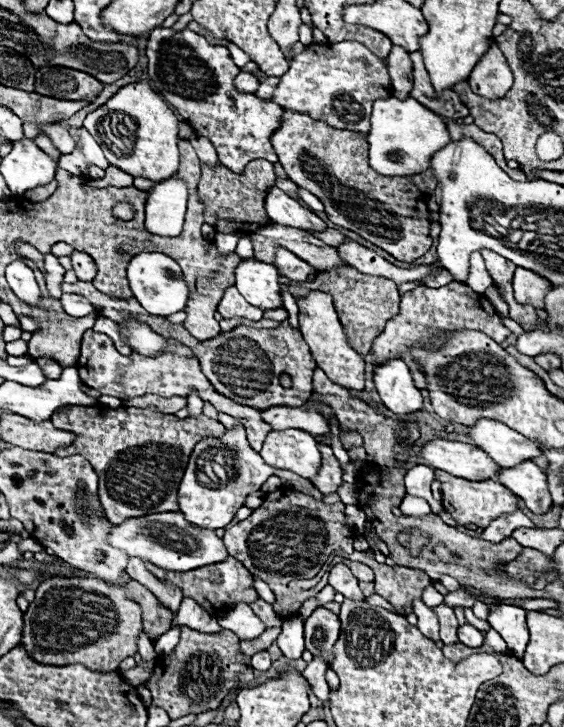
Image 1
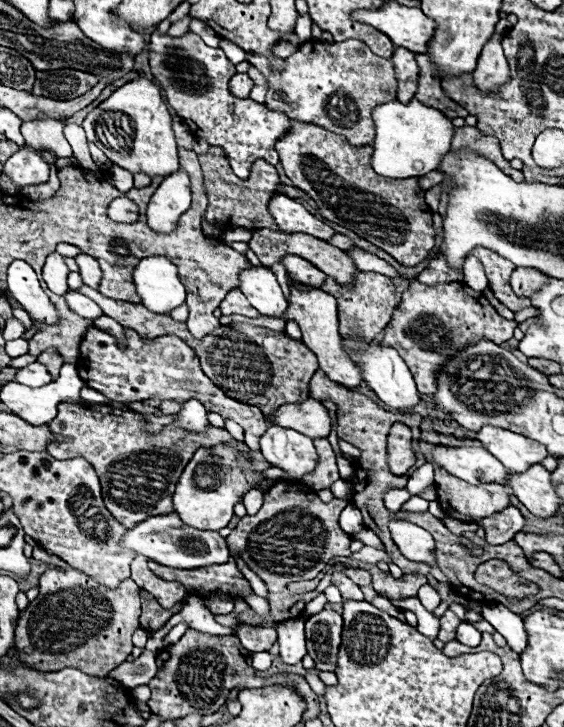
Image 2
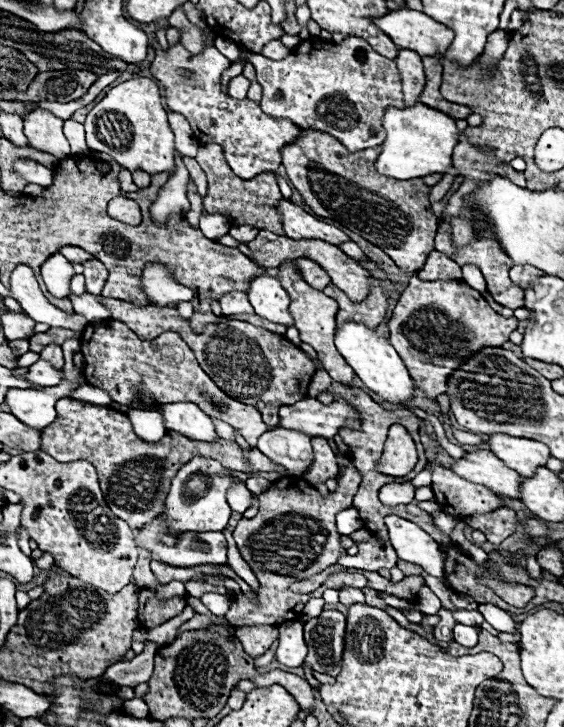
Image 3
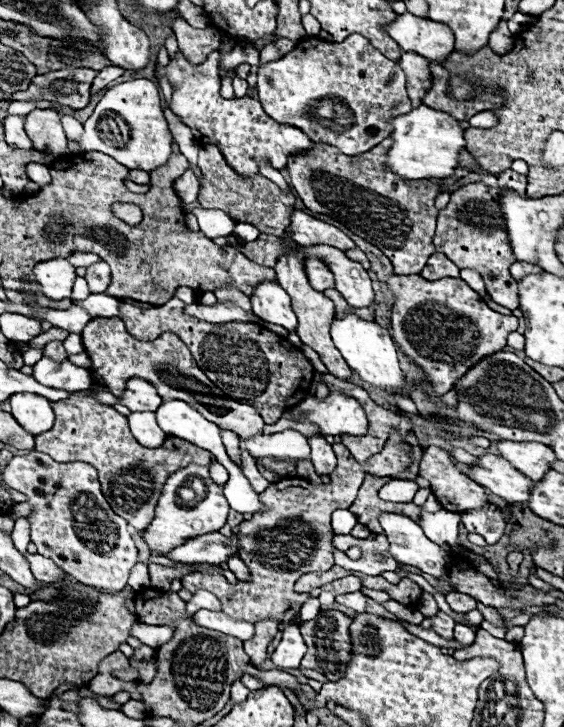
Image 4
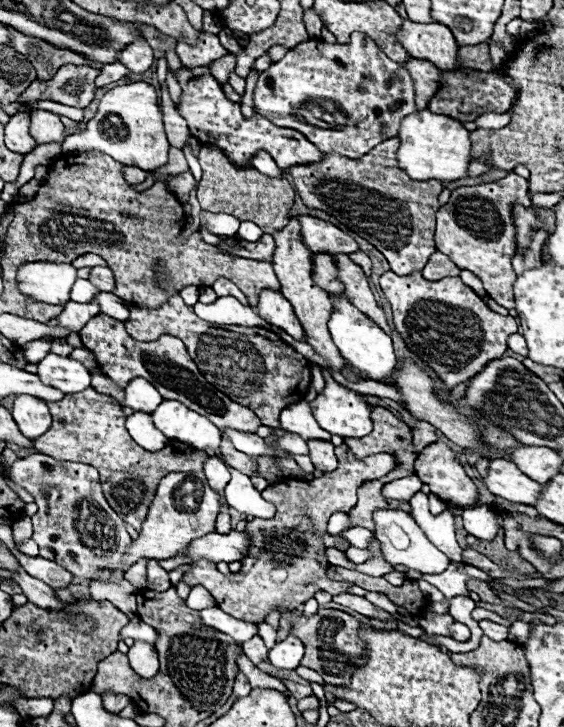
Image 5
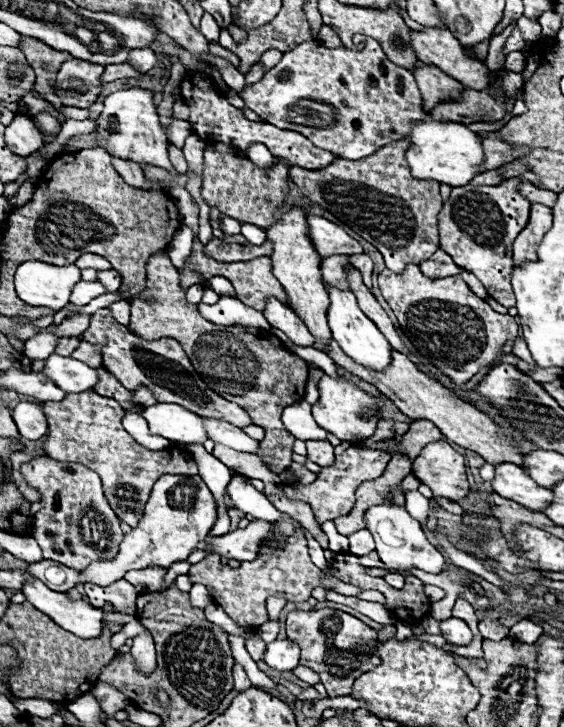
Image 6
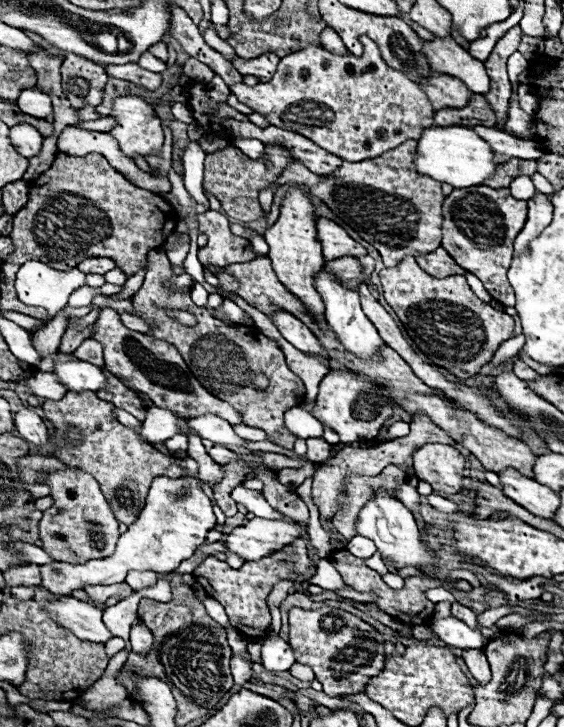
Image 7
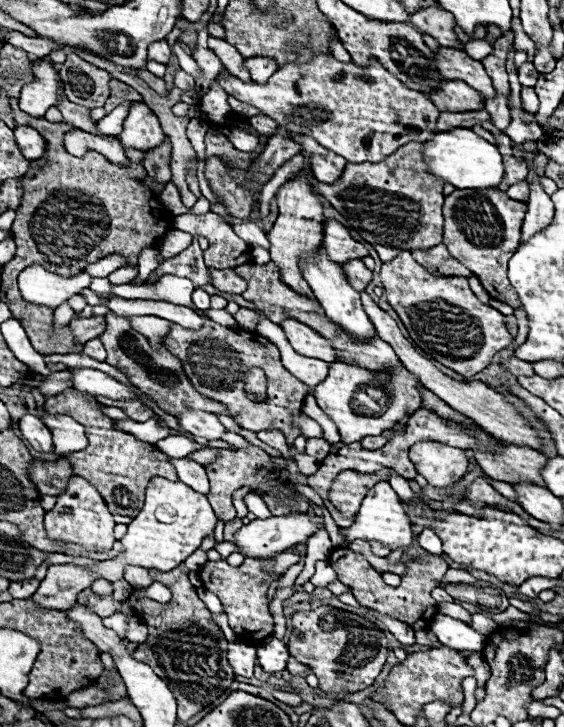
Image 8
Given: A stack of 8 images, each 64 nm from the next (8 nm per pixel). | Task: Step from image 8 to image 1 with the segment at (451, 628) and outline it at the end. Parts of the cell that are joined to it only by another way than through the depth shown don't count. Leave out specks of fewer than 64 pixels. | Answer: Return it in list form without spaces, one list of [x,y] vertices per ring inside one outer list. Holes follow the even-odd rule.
[[[464,624],[458,628],[458,638],[464,646],[470,646],[470,648],[478,648],[484,642],[484,634],[470,624]]]

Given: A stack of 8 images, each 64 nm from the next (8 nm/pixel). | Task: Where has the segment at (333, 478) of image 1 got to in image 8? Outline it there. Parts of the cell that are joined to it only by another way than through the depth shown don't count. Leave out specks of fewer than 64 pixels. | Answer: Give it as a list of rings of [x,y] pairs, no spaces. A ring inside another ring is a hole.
[[[308,438],[306,454],[314,456],[318,460],[324,460],[330,454],[330,442],[326,442],[324,438]]]

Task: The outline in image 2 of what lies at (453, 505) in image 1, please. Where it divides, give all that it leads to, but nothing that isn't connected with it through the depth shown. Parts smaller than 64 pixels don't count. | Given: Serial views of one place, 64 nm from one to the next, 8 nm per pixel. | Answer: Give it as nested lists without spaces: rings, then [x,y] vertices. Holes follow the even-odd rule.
[[[436,468],[436,496],[440,506],[448,516],[454,516],[462,522],[478,522],[494,512],[502,512],[510,506],[510,492],[506,486],[480,484],[472,486],[444,468]]]

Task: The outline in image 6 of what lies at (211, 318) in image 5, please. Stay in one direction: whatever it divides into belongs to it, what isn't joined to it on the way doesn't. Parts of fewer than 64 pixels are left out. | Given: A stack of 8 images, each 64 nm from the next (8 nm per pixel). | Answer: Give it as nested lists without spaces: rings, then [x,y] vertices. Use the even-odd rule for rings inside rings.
[[[222,296],[218,300],[218,304],[208,306],[208,304],[200,304],[200,314],[206,316],[206,320],[214,322],[214,324],[222,324],[222,326],[252,326],[252,328],[264,328],[268,330],[270,324],[266,322],[264,314],[244,306],[240,300],[230,298],[230,296]]]

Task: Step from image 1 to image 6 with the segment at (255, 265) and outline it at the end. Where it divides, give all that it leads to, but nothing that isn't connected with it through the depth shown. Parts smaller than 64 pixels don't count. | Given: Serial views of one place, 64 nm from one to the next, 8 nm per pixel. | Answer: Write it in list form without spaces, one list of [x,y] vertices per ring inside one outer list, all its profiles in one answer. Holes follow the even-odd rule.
[[[270,298],[266,302],[266,310],[264,310],[266,320],[270,322],[272,328],[282,330],[296,346],[314,346],[312,334],[308,332],[308,328],[304,326],[304,322],[296,316],[296,312],[288,306],[284,306],[282,302]]]

